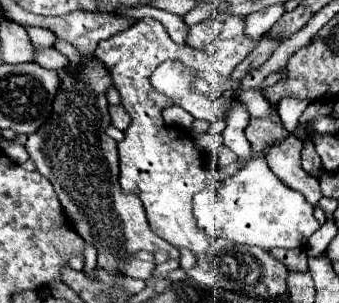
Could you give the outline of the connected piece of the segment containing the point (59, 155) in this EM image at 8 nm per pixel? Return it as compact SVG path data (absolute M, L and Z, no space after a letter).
M93 55L85 57L79 65L65 67L59 75L61 85L57 91L57 97L53 101L53 113L39 131L31 135L17 135L17 141L25 145L29 157L35 161L37 171L45 175L59 197L59 201L65 207L67 217L73 221L75 231L87 241L93 243L97 249L97 269L105 269L115 277L125 277L121 267L135 255L137 251L155 252L163 249L169 253L170 259L179 259L180 254L177 248L167 243L157 236L149 223L147 215L143 211L141 199L135 193L123 193L119 185L119 155L117 155L117 143L105 133L105 129L111 125L111 115L109 115L109 101L107 101L107 91L113 87L111 77L107 75L107 67L99 63Z

